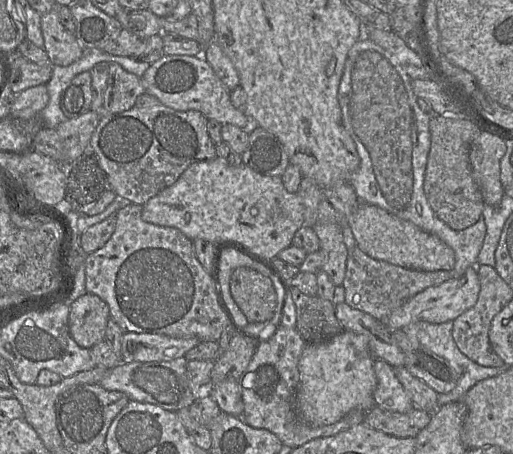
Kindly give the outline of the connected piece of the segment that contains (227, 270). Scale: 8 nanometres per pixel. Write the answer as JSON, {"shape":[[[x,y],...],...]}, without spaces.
{"shape":[[[226,249],[222,252],[220,282],[222,282],[224,293],[230,293],[230,277],[232,272],[238,267],[252,268],[269,278],[276,293],[276,308],[280,307],[280,310],[283,309],[283,288],[277,277],[261,263],[252,260],[234,249]]]}

